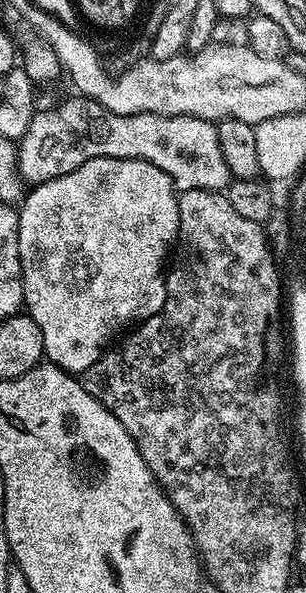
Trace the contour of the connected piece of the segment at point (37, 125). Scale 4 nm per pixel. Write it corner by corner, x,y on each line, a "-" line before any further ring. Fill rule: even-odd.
74,97
67,99
60,107
52,111
40,110
29,125
22,139
18,140
19,171
28,184
38,185
55,179
65,173
73,173
85,161
93,161
97,157
117,157
118,159
144,159
157,169
161,169
170,177
180,192
201,189
202,191
222,192
230,184
232,175
229,165
225,165
221,145
217,141
217,126
210,119
197,117
169,117
153,113
137,113
122,115
105,109
105,105
97,105
97,101

